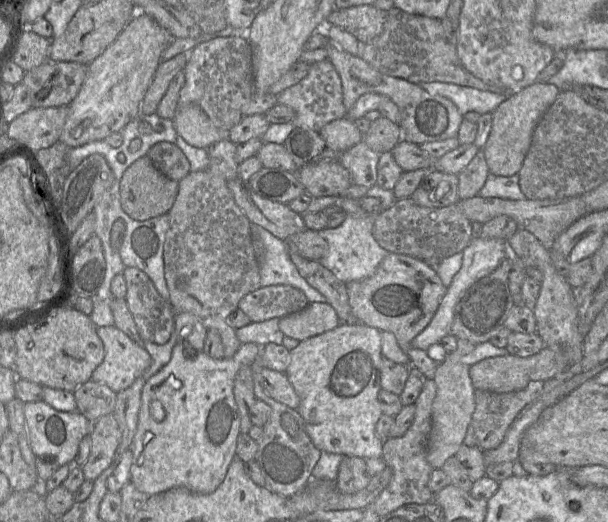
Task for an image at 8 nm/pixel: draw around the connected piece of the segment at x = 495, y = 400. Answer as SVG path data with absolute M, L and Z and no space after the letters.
M531 381L525 388L509 393L492 393L475 389L475 410L471 426L476 445L483 452L498 448L520 413L541 395L543 386L543 381Z

